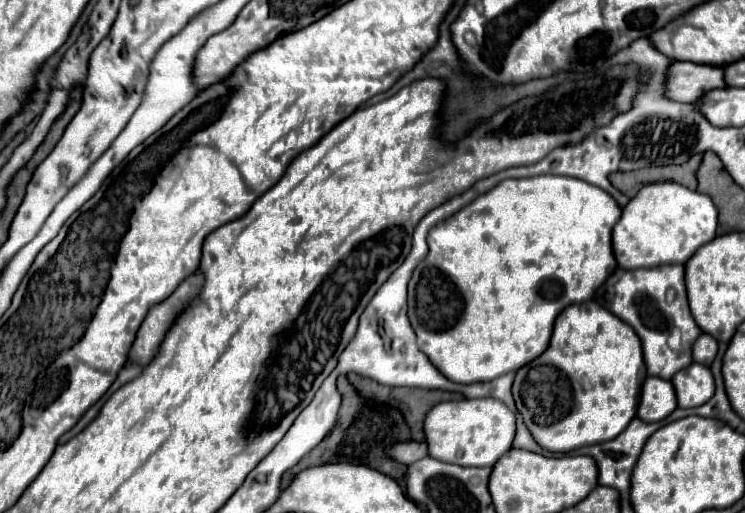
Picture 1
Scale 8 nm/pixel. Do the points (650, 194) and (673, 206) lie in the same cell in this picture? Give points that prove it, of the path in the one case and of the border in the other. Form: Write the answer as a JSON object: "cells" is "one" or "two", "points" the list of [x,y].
{"cells":"one","points":[[659,201]]}

